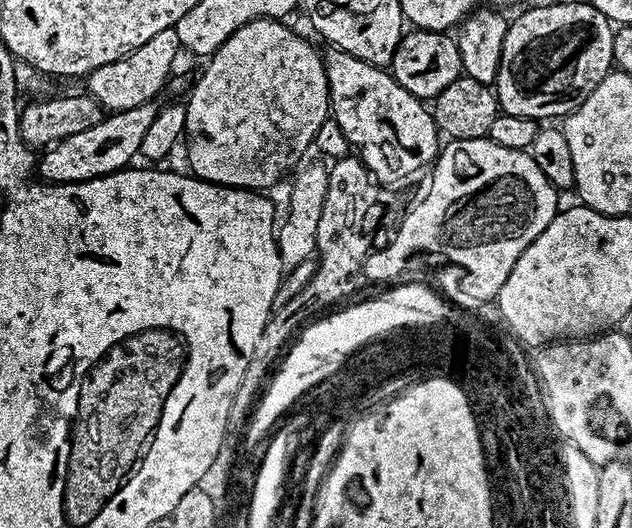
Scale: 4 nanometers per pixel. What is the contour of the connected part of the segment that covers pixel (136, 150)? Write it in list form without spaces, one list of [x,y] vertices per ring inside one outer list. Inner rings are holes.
[[[152,102],[134,106],[133,109],[113,111],[105,115],[98,126],[62,138],[39,153],[39,179],[50,184],[73,184],[119,172],[140,156],[142,138],[146,138],[146,130],[150,130],[157,111],[157,105]]]

